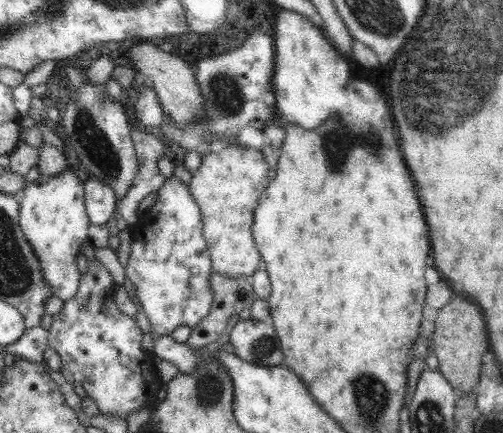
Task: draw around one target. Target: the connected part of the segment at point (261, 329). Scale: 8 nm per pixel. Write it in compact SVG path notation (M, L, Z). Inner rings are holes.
M238 319L229 333L229 342L240 360L255 365L276 366L283 362L280 343L270 323L253 319Z

